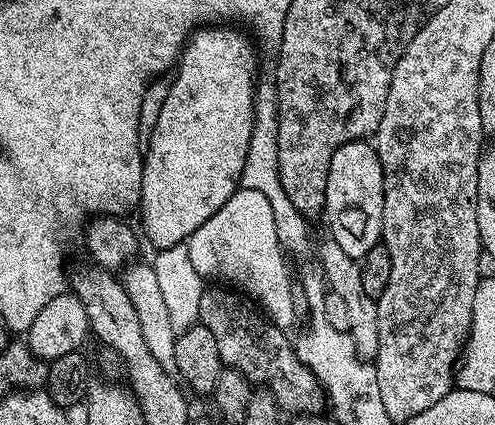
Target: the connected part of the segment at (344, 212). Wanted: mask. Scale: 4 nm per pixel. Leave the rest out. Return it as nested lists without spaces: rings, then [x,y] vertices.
[[[369,140],[349,141],[336,151],[336,155],[332,155],[332,167],[328,167],[325,212],[328,217],[330,213],[329,236],[340,243],[349,257],[361,259],[382,241],[384,182],[379,150]]]

